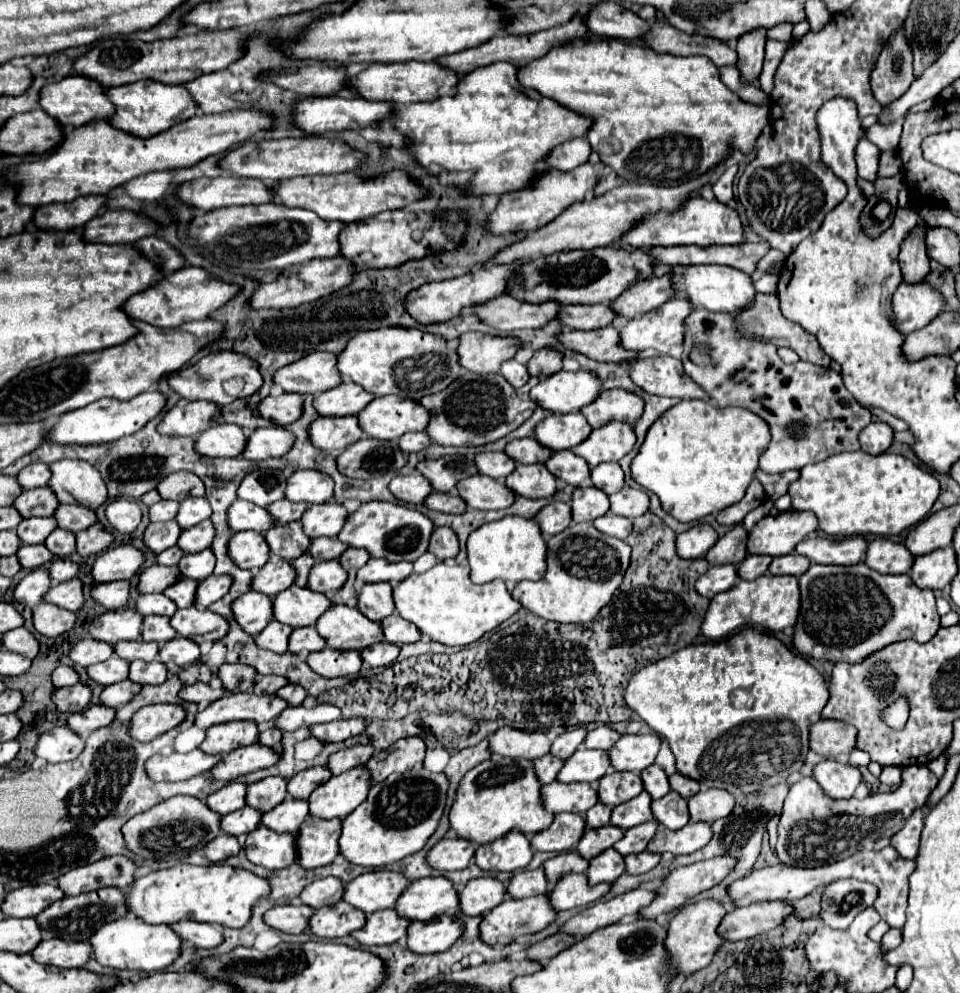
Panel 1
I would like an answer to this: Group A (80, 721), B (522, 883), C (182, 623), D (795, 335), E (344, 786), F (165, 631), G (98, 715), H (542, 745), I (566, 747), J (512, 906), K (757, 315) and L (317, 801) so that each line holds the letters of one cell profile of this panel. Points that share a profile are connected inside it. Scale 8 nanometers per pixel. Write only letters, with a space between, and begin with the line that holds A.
A G
B
C
D K
E L
F
H
I
J

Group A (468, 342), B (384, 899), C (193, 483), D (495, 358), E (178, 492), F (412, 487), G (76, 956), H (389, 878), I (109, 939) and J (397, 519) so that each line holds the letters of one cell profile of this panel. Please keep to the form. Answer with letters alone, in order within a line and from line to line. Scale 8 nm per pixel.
A D
B H
C E
F
G
I
J

